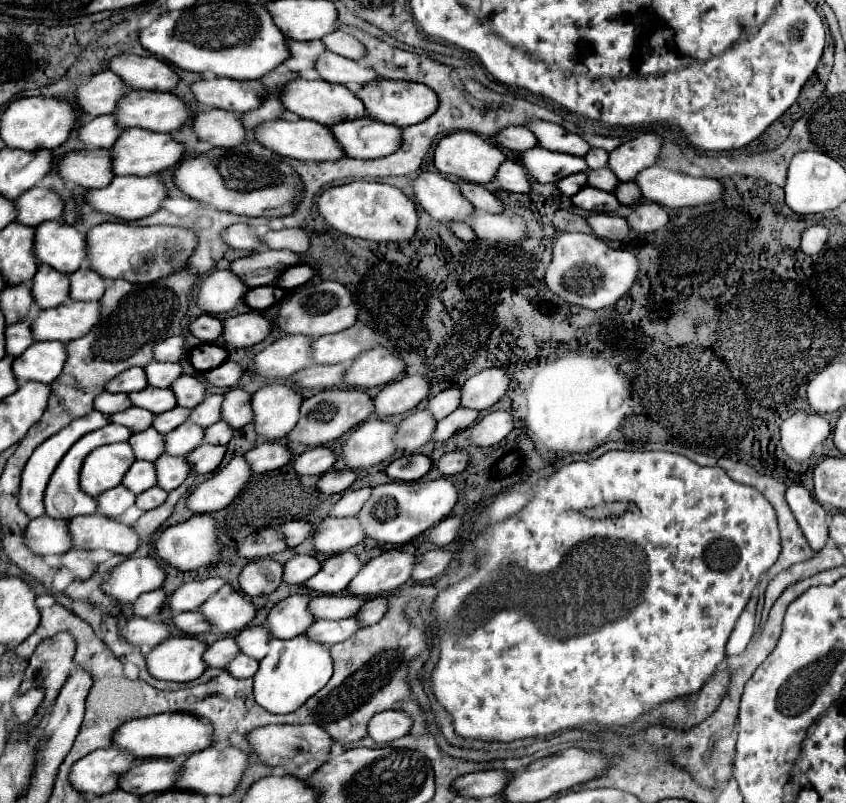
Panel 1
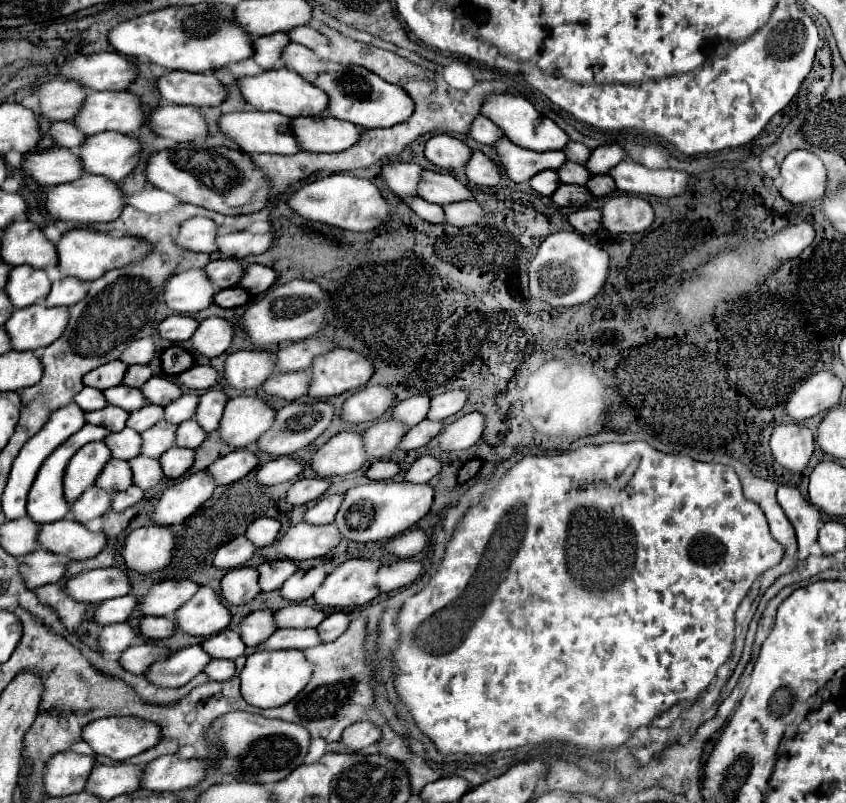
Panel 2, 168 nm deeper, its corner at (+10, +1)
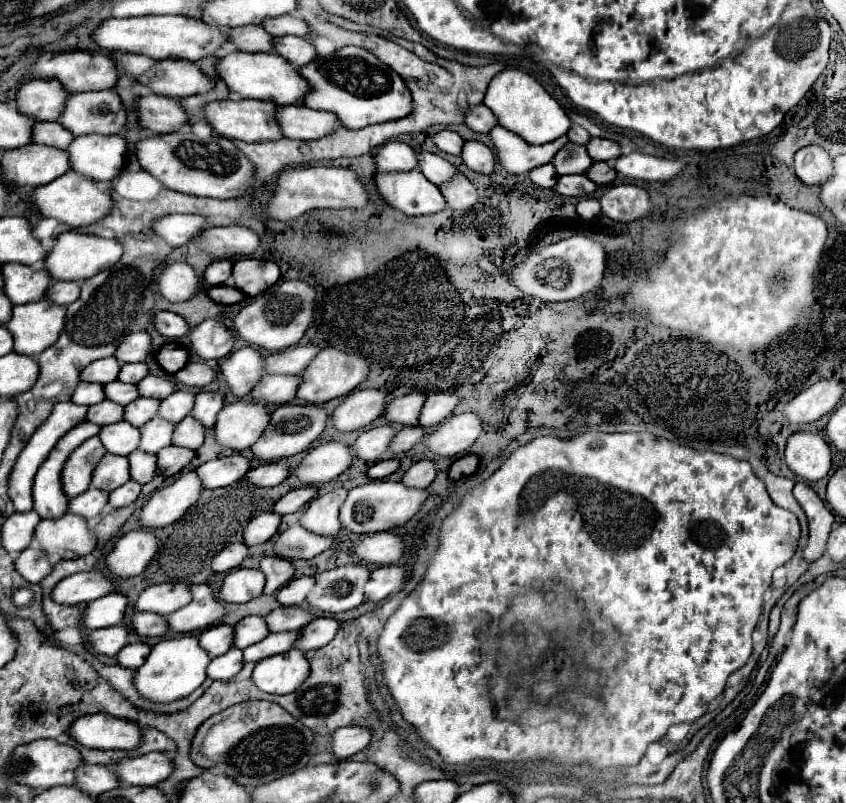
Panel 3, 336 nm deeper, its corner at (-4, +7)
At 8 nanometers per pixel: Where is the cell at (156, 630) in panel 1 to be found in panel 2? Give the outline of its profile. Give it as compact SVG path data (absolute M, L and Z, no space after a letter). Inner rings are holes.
M127 622L103 626L99 632L99 648L107 656L121 654L125 648L133 644L133 640L135 640L135 632Z

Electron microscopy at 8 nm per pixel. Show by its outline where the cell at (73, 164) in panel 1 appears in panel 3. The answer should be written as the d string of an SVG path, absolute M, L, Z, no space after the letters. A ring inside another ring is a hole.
M27 144L9 150L1 158L5 178L21 186L43 186L63 176L69 166L69 154L43 144Z

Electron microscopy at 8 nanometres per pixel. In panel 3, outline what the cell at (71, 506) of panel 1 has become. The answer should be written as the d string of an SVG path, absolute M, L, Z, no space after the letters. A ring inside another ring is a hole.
M91 422L79 424L75 430L67 432L57 442L57 446L49 454L49 458L41 464L41 468L35 476L35 484L33 484L33 502L35 502L33 510L41 518L59 518L67 512L69 498L61 484L63 466L65 466L67 458L71 456L71 452L75 448L79 448L83 444L83 440L97 436L99 430L101 430L99 424L91 424Z

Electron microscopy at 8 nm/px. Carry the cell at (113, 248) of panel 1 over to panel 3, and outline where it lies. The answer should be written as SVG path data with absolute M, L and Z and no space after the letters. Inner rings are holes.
M69 230L57 236L53 250L47 254L45 268L49 270L53 280L87 280L103 270L113 268L119 262L121 254L123 254L123 244L115 238L101 238L101 236Z

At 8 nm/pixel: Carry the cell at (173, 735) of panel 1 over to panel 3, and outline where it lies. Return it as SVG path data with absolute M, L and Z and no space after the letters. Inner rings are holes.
M111 714L81 716L69 734L85 748L97 750L133 750L143 740L143 732L135 722Z

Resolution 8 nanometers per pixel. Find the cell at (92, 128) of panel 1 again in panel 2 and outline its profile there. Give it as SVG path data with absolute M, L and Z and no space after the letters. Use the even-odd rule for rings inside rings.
M53 122L49 126L49 134L53 138L53 142L61 148L69 148L69 150L75 150L83 144L85 140L85 134L81 134L73 122Z

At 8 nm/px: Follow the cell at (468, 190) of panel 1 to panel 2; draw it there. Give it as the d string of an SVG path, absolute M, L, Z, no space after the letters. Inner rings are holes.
M423 170L419 182L419 196L427 202L441 204L441 206L473 198L471 192L451 174L441 174L433 170Z

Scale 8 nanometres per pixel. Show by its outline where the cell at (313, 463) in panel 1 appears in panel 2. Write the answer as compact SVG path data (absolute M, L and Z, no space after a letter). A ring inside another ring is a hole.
M281 456L281 458L267 462L265 466L259 466L255 478L263 486L275 486L275 484L287 482L293 476L301 474L303 468L305 468L303 460L293 460L291 456Z

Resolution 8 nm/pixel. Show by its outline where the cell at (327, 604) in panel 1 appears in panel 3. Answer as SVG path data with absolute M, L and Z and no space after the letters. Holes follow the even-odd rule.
M279 606L265 616L265 620L271 632L289 632L307 626L311 620L315 620L315 614L303 606Z

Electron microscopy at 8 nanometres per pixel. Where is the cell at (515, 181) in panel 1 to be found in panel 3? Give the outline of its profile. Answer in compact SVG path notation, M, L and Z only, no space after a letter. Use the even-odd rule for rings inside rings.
M465 142L461 158L467 164L467 168L471 168L475 172L491 174L495 170L495 154L489 146L485 146L481 142Z

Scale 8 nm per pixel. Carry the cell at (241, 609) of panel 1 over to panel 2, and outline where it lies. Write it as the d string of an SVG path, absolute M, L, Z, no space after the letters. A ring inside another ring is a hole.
M201 586L197 594L193 594L193 598L175 612L173 620L177 630L191 636L209 638L211 634L227 628L231 614L209 586Z

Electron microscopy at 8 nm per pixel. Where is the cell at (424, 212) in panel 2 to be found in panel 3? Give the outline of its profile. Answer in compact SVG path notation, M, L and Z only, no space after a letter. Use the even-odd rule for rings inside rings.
M419 170L377 174L377 188L381 196L407 216L435 214L447 208L445 198L435 184L431 184Z

